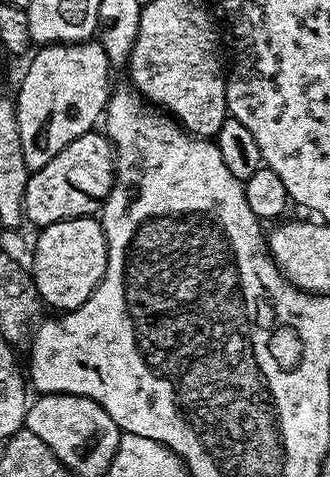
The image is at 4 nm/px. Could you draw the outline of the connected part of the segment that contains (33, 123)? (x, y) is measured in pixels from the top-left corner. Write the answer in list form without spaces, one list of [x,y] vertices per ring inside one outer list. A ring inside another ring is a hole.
[[[51,43],[37,50],[29,56],[30,64],[16,94],[20,149],[24,149],[24,165],[30,172],[44,169],[64,145],[76,141],[85,131],[95,130],[94,122],[103,118],[112,94],[112,65],[101,43]]]

